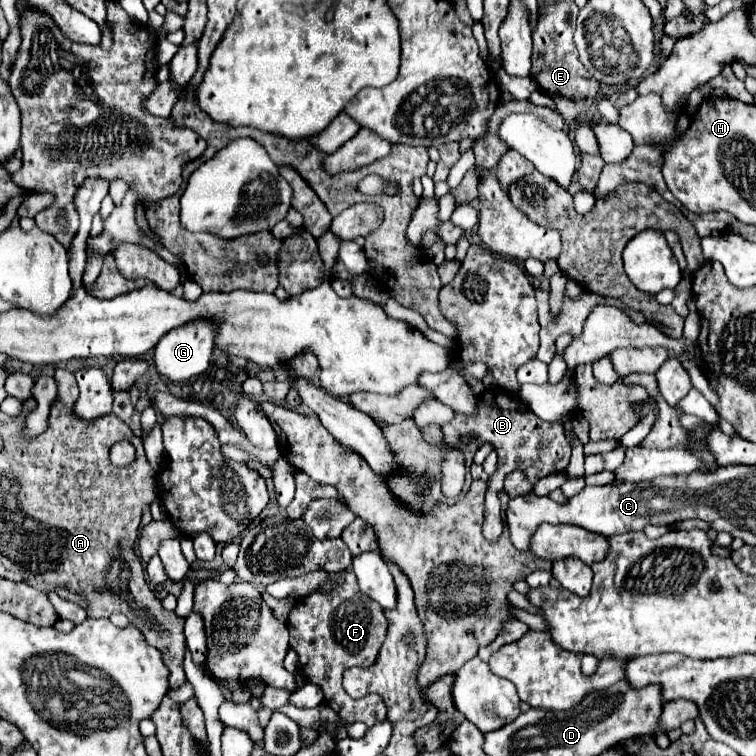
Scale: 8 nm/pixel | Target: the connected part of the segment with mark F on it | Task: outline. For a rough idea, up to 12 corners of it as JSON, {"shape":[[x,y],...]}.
{"shape":[[350,571],[330,595],[300,597],[290,647],[300,673],[350,725],[386,719],[378,695],[352,699],[344,669],[370,667],[384,609]]}

